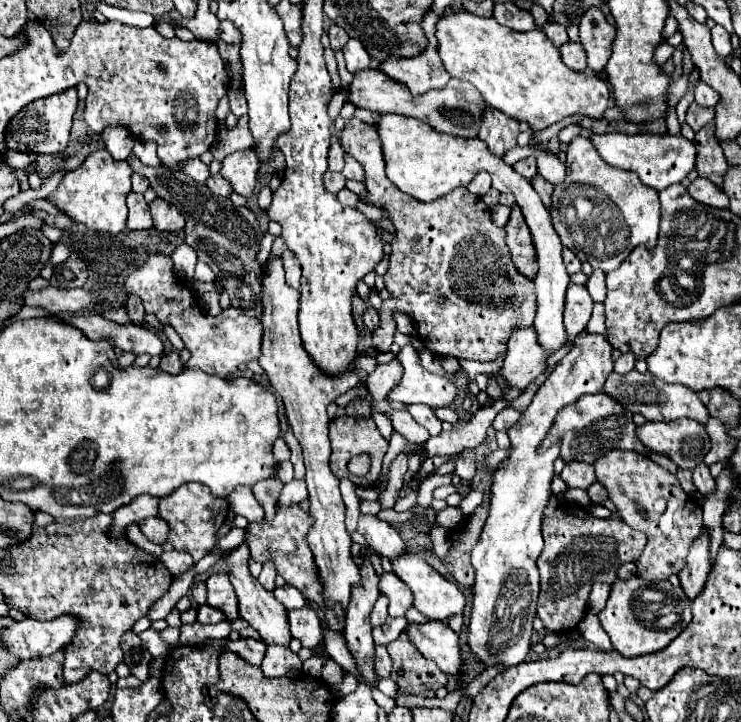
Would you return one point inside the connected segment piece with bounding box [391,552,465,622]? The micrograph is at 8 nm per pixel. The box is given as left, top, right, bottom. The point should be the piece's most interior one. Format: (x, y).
(438, 599)

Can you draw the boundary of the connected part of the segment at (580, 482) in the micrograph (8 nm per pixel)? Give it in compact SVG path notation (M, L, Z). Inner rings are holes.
M569 460L561 472L561 478L571 486L571 488L583 488L587 490L595 482L595 472L593 464Z

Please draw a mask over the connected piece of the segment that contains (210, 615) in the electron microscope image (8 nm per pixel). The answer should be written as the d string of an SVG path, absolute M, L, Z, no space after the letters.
M207 604L197 608L197 622L199 624L217 624L221 620L225 620L225 616L223 616L221 610L215 610L215 608L207 606Z

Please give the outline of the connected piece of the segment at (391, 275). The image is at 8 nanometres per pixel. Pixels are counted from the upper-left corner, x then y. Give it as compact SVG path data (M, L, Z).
M353 116L345 122L345 128L341 132L341 146L363 166L369 202L383 208L397 228L397 234L391 240L389 270L383 276L387 290L393 294L393 300L383 301L381 310L378 311L380 325L373 330L375 348L379 352L390 350L397 330L392 314L397 308L417 324L417 336L433 354L469 358L479 362L497 360L503 352L507 352L509 334L513 334L517 328L533 326L537 296L533 280L517 272L511 260L509 246L505 244L505 230L497 228L491 222L489 208L467 188L457 188L433 202L419 202L413 200L413 196L397 190L397 186L385 176L385 160L381 154L381 138L377 136L377 124L367 124Z

